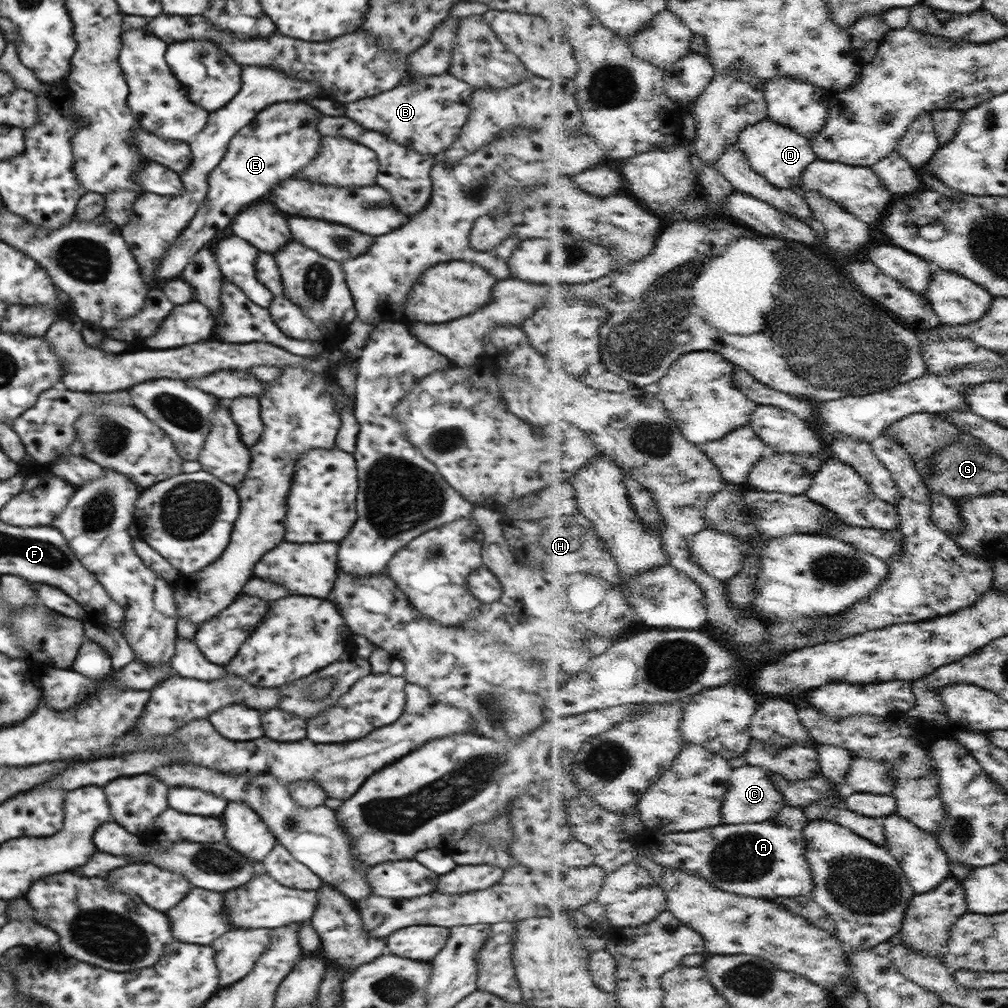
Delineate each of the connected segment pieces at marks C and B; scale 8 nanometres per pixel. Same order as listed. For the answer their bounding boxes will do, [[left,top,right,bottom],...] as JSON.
[[723,766,789,824],[346,73,475,155]]

